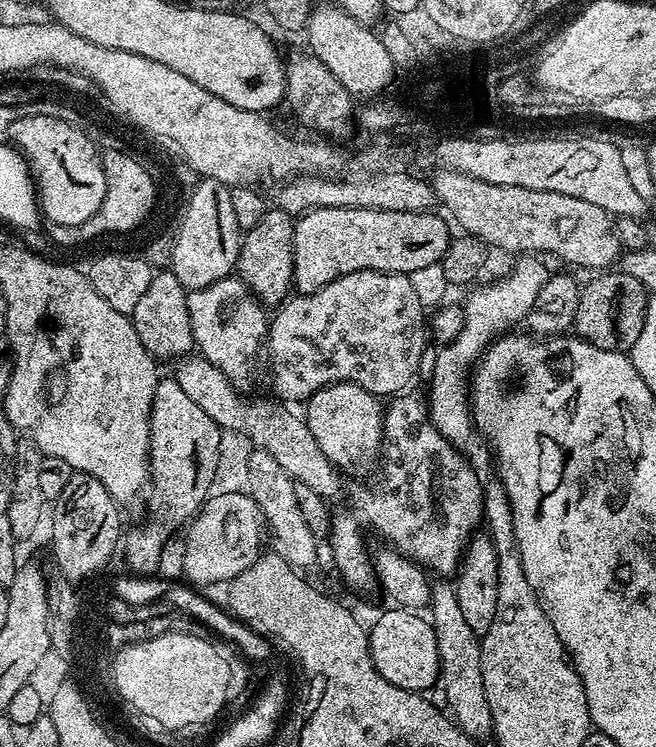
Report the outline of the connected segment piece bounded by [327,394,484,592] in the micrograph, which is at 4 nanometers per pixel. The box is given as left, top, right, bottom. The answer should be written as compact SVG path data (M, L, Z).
M400 394L391 401L392 405L387 405L384 408L384 442L382 445L382 468L384 464L384 477L380 480L380 485L377 488L360 488L352 496L352 501L349 502L348 508L344 508L341 512L338 510L332 512L332 528L328 532L327 543L332 544L332 560L336 563L336 572L353 588L356 592L364 592L371 584L374 584L374 556L368 552L368 544L364 541L364 531L369 528L372 532L377 532L381 536L381 541L387 542L391 547L395 548L401 556L407 556L409 560L419 564L421 568L429 573L435 574L440 578L455 577L460 561L464 558L464 551L468 549L468 543L472 541L472 537L477 535L478 529L481 527L484 518L484 485L481 477L476 475L475 467L463 456L461 449L457 445L450 443L445 436L438 431L432 424L432 420L428 417L428 406L423 399L420 400L416 396L408 396L409 394Z

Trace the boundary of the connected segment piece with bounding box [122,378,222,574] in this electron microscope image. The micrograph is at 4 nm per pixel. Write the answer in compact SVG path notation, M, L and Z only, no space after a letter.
M162 378L154 390L150 414L148 470L152 492L152 517L137 528L127 529L122 540L127 571L152 574L164 556L164 543L175 528L183 529L208 499L222 447L222 429L178 386L173 378Z

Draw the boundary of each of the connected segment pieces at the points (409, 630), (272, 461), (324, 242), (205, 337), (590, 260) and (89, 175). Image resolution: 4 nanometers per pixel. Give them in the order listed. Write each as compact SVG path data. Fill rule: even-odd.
M388 606L388 609L373 622L368 632L368 645L374 666L386 682L394 682L402 690L427 693L437 687L440 678L438 638L434 638L431 619L424 620L419 611Z
M253 449L248 460L248 471L246 484L242 489L264 514L265 523L272 531L276 540L276 550L280 556L293 568L305 570L312 567L318 560L319 541L314 538L314 534L307 529L306 522L303 521L302 510L299 509L295 480L287 474L287 471L280 466L273 455L260 450Z
M316 208L310 209L301 215L294 223L294 266L292 267L292 282L297 293L316 292L322 286L326 286L330 282L334 282L340 276L346 274L354 274L358 270L374 270L375 272L403 272L409 274L424 266L431 264L439 264L444 259L446 250L450 243L450 235L448 236L449 221L443 215L435 216L435 211L427 210L423 212L399 213L391 210L380 209L364 209L364 208Z
M235 275L214 282L205 288L189 291L188 309L192 342L199 355L222 370L236 386L248 384L256 376L256 355L261 355L270 327L265 305L253 296L248 285Z
M440 168L437 173L430 180L435 199L448 207L447 215L453 221L456 219L467 235L477 236L489 249L501 248L504 252L516 252L515 254L549 252L568 264L577 264L580 268L596 268L594 270L611 269L621 259L622 245L616 234L613 217L606 210L594 206L594 202L582 202L582 198L570 198L570 194L526 190L522 186L498 186L449 168Z
M56 117L23 118L11 127L10 141L31 169L39 210L49 225L78 226L102 206L106 194L104 162L90 137L83 128Z

